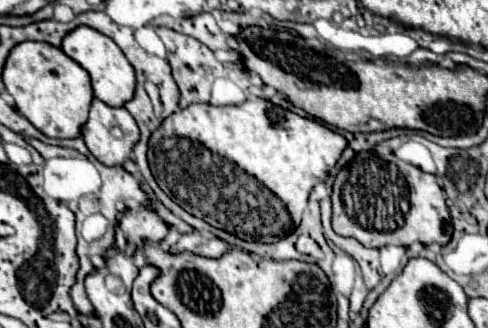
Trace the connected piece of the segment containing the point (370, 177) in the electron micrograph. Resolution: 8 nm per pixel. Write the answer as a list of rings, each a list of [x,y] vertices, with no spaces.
[[[373,151],[357,153],[335,177],[333,185],[333,229],[337,235],[355,237],[365,247],[383,247],[383,245],[405,245],[421,241],[423,245],[447,243],[453,225],[445,205],[445,195],[437,177],[433,173],[423,173],[419,167],[401,161],[393,153],[379,157]]]

